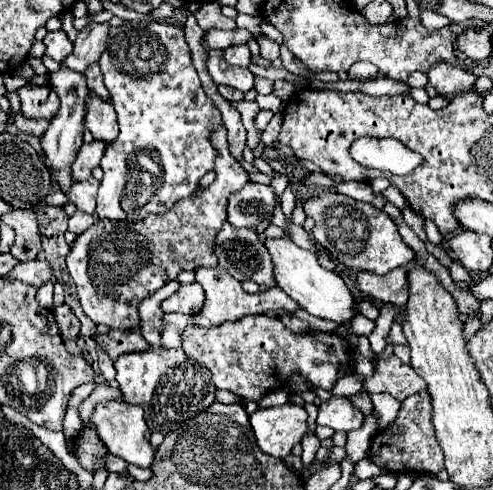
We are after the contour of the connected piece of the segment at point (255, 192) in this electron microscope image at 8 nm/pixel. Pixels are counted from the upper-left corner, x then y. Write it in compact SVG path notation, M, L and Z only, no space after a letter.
M246 184L246 188L228 196L228 222L234 228L254 228L262 222L262 216L274 212L276 194L268 184Z

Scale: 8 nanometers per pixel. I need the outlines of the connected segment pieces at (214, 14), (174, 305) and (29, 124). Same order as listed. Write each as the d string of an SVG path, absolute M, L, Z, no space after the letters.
M206 2L206 4L202 4L202 8L194 16L196 16L196 20L198 20L198 24L200 24L202 30L210 30L210 28L234 30L236 28L236 22L232 18L222 16L218 2Z
M198 282L182 284L178 292L174 292L170 298L162 302L164 312L182 312L182 314L194 314L202 308L202 286Z
M12 112L12 118L14 118L14 124L26 132L26 134L32 134L32 136L42 136L48 128L48 120L30 120L26 116L22 116L20 112Z

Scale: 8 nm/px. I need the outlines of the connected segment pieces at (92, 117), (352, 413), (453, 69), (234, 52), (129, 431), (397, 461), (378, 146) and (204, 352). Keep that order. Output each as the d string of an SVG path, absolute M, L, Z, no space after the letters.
M90 92L84 108L86 108L86 128L94 134L94 138L112 142L118 136L114 104L110 100L100 98L94 92Z
M332 396L330 400L324 400L318 406L318 426L328 426L334 432L350 432L360 428L364 422L364 416L360 410L356 410L346 396Z
M448 62L430 66L426 76L428 76L430 84L438 90L438 94L446 96L446 98L472 90L474 82L476 82L476 76L472 72L468 72L460 66L452 66Z
M234 44L224 50L224 60L232 66L246 68L250 64L250 50L246 44Z
M104 400L104 402L98 402L94 406L90 422L94 424L94 428L98 432L98 438L106 444L110 454L120 456L126 462L142 466L142 468L152 466L156 450L150 446L150 430L148 430L148 426L144 422L142 408L138 408L134 404L128 404L124 400Z
M426 390L404 400L392 426L374 436L368 450L368 458L378 466L384 466L398 474L440 472L444 468L444 454L442 454L442 448L438 448L438 440L434 436L432 404L430 404L430 394Z
M362 136L350 146L350 156L366 168L376 168L400 176L410 174L416 166L422 164L420 154L412 152L394 138Z
M266 314L258 316L244 316L236 322L226 322L214 328L202 328L202 326L186 326L182 332L182 350L186 356L196 360L200 366L208 368L212 372L212 382L218 390L228 390L244 400L260 402L266 394L272 390L278 390L280 384L286 384L294 374L300 374L306 382L310 382L316 388L332 390L334 384L342 378L352 374L354 368L354 348L350 342L338 334L326 334L326 332L304 332L294 334L286 326L280 326L278 318L268 318Z

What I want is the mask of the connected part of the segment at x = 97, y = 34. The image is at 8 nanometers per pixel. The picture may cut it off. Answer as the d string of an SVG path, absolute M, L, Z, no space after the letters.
M90 22L76 38L74 52L64 60L64 64L76 72L84 72L88 64L98 62L100 54L106 50L106 36L108 36L110 24L96 24Z

